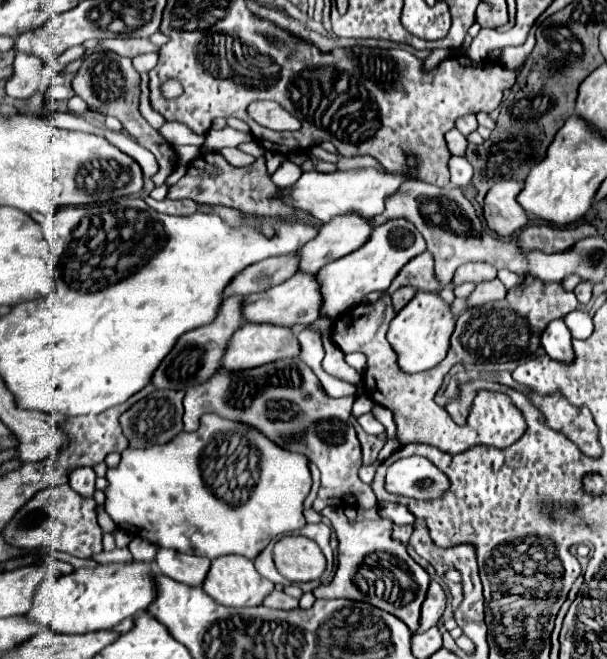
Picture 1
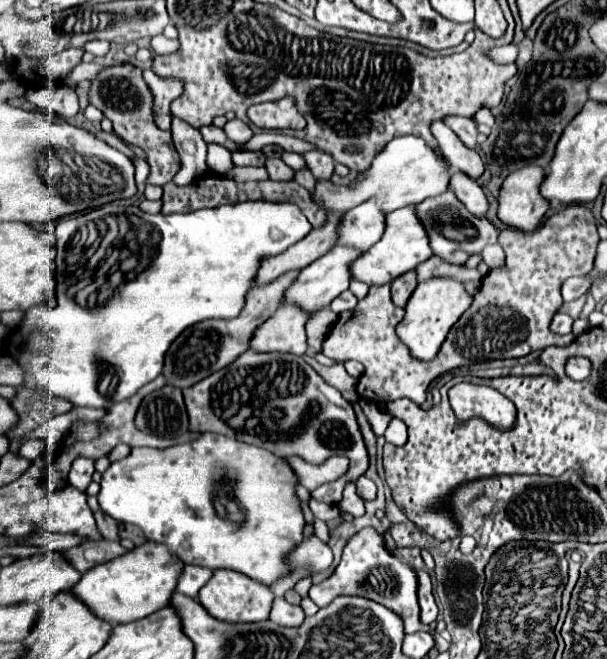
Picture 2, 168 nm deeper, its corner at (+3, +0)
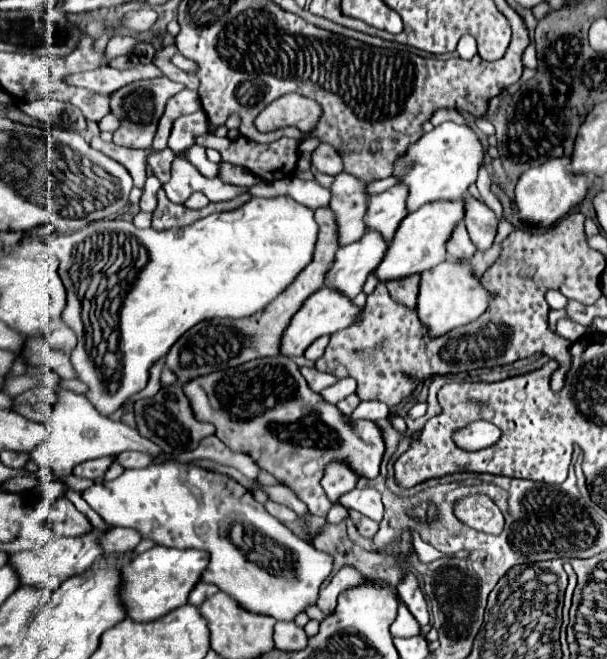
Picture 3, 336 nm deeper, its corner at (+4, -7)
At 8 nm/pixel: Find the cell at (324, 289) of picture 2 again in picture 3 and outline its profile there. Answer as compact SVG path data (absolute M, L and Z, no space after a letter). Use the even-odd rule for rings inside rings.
M366 232L362 240L338 248L330 270L326 272L324 286L338 290L346 298L354 298L362 292L362 284L370 272L380 264L388 242L376 232Z

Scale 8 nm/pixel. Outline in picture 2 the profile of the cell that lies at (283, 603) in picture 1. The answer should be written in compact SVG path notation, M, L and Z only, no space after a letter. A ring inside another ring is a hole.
M275 597L269 619L275 621L277 625L283 625L283 627L299 627L305 619L305 613L301 607L287 603L283 597Z

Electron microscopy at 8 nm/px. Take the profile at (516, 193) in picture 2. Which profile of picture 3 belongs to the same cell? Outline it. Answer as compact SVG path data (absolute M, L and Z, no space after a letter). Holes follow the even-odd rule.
M568 156L562 160L548 160L546 164L530 168L520 176L520 180L516 182L516 188L514 188L514 204L518 208L520 220L524 220L526 224L532 224L532 226L550 228L556 220L560 220L564 214L568 214L572 206L576 206L584 200L586 188L588 188L586 176L572 174L568 170L568 162L570 162Z

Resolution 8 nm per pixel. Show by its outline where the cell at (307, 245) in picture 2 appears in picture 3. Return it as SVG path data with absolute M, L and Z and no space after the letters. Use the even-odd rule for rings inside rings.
M340 172L332 184L332 200L330 200L330 208L336 218L340 246L352 244L362 238L364 234L362 212L366 212L366 204L368 204L366 186L358 184L354 176Z

